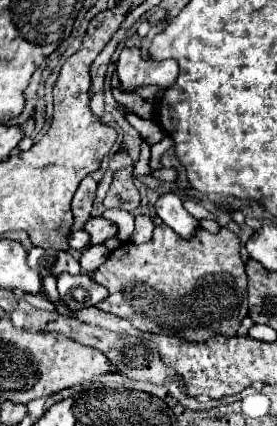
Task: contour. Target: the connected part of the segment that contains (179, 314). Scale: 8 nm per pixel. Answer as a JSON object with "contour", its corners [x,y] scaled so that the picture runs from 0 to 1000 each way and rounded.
{"contour":[[[570,528],[542,566],[513,575],[440,570],[390,599],[375,622],[318,641],[390,678],[390,697],[347,721],[462,749],[498,777],[621,786],[664,800],[744,800],[780,786],[845,791],[866,754],[895,739],[866,585],[866,556],[816,533],[780,552],[715,538],[693,561],[664,561],[606,528]]]}

